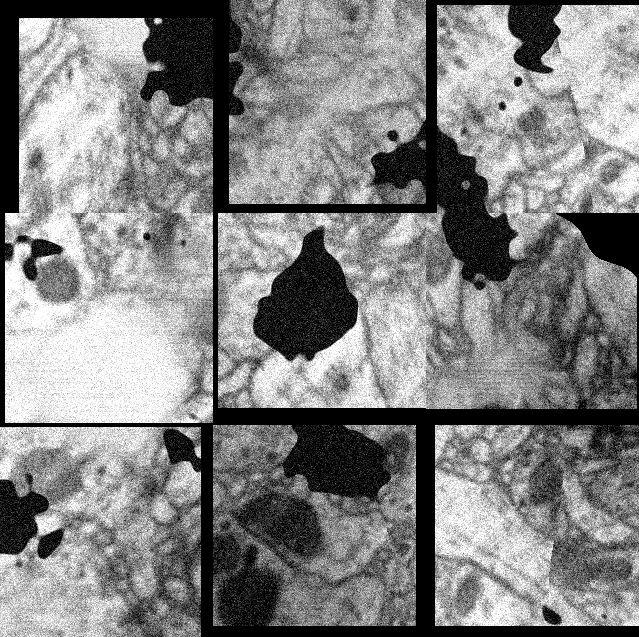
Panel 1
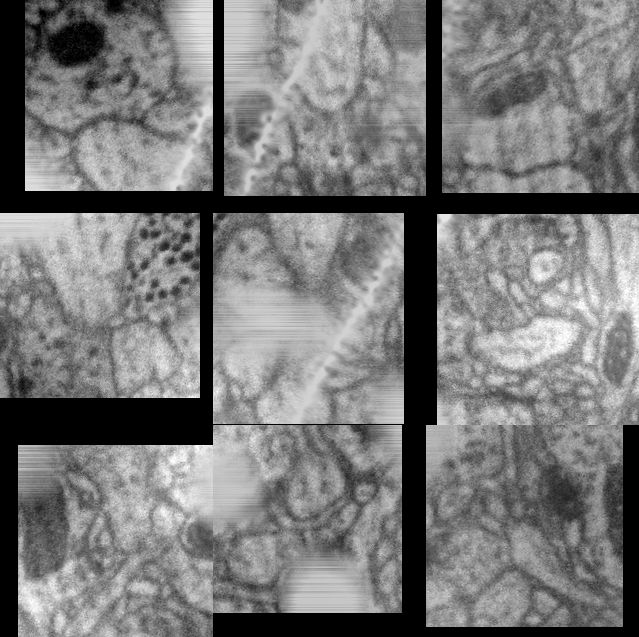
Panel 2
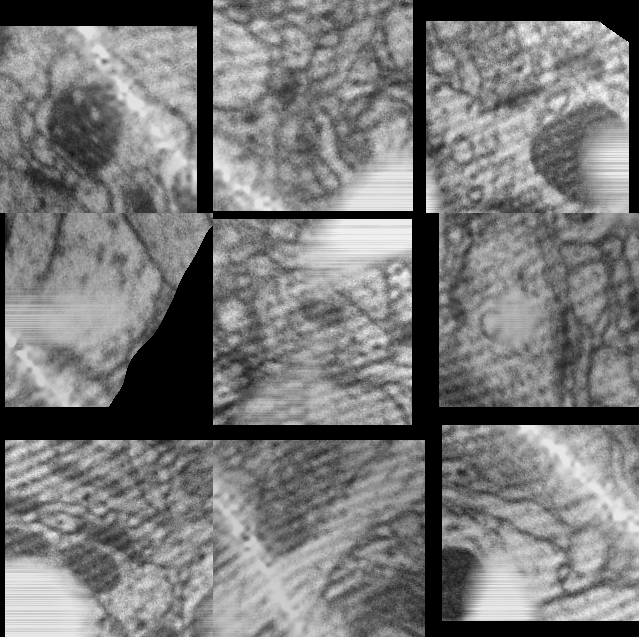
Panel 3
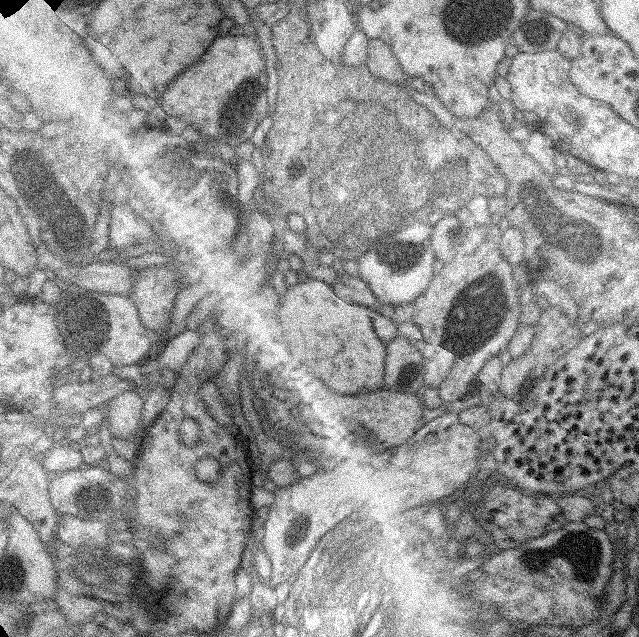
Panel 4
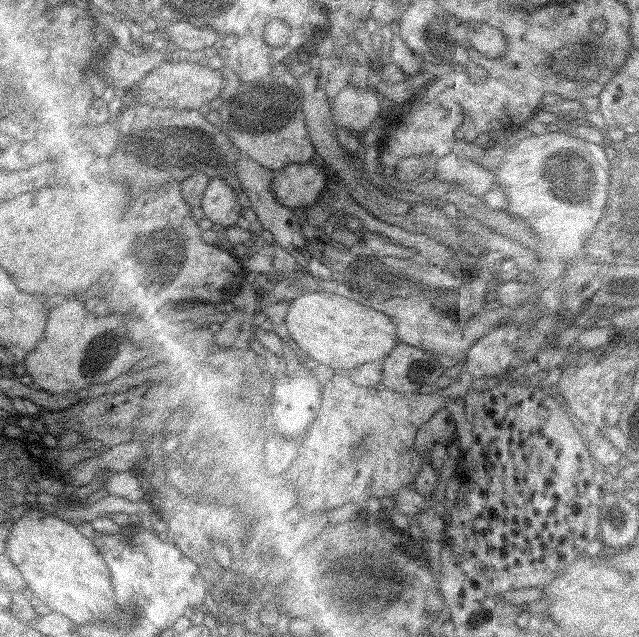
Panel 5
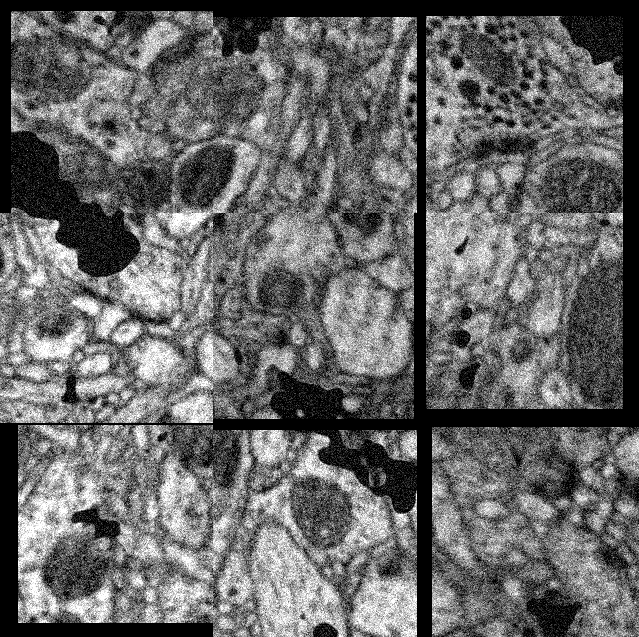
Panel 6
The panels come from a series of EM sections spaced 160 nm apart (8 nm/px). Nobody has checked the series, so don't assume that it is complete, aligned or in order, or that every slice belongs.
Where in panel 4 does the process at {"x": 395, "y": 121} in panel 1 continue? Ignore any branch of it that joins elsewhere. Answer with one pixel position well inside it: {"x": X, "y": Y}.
{"x": 126, "y": 410}

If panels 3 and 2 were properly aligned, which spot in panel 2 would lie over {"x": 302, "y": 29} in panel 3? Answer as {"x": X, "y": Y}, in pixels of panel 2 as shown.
{"x": 395, "y": 116}

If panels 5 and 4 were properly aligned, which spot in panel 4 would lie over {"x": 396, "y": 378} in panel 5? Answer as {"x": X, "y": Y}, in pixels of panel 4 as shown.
{"x": 404, "y": 358}

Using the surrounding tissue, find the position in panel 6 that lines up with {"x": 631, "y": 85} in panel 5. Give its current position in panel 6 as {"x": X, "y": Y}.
{"x": 83, "y": 142}

